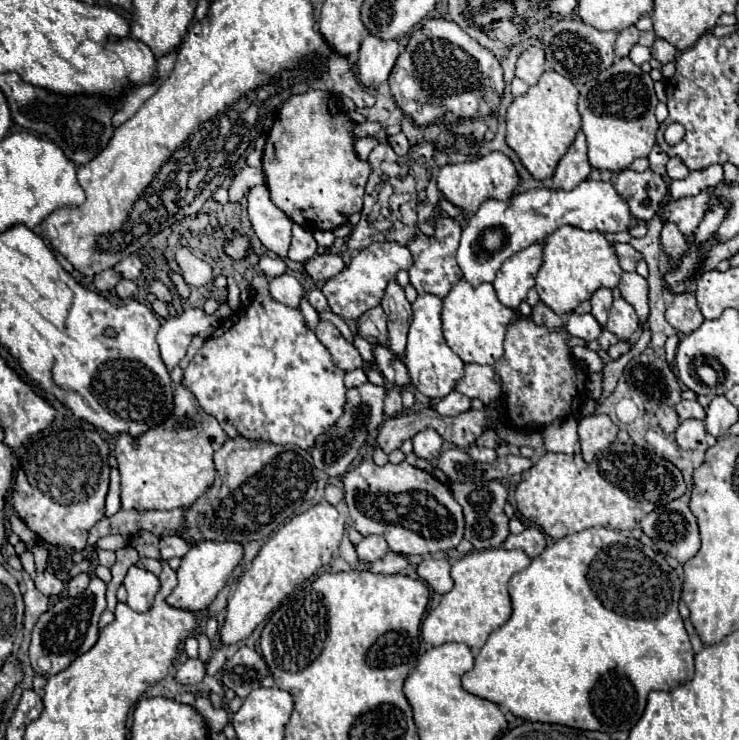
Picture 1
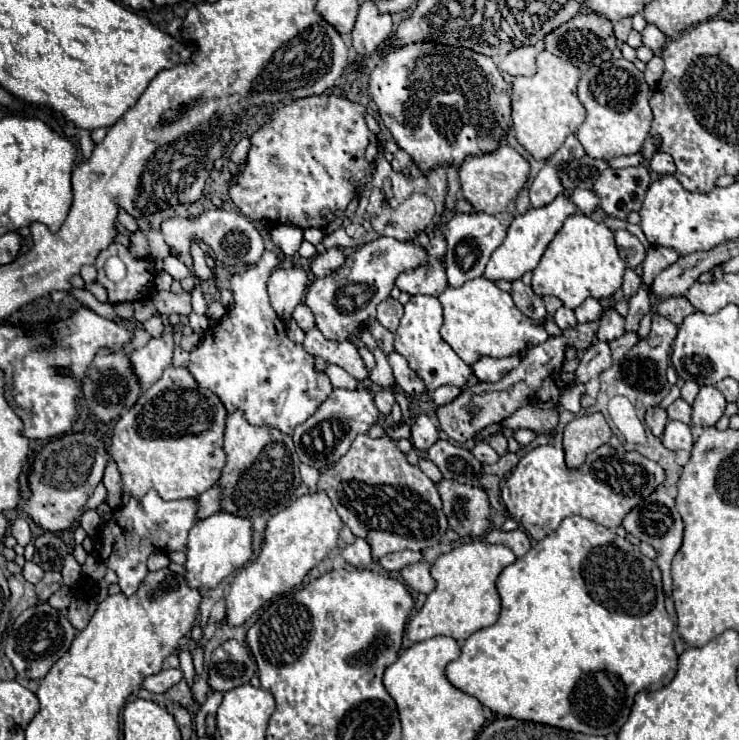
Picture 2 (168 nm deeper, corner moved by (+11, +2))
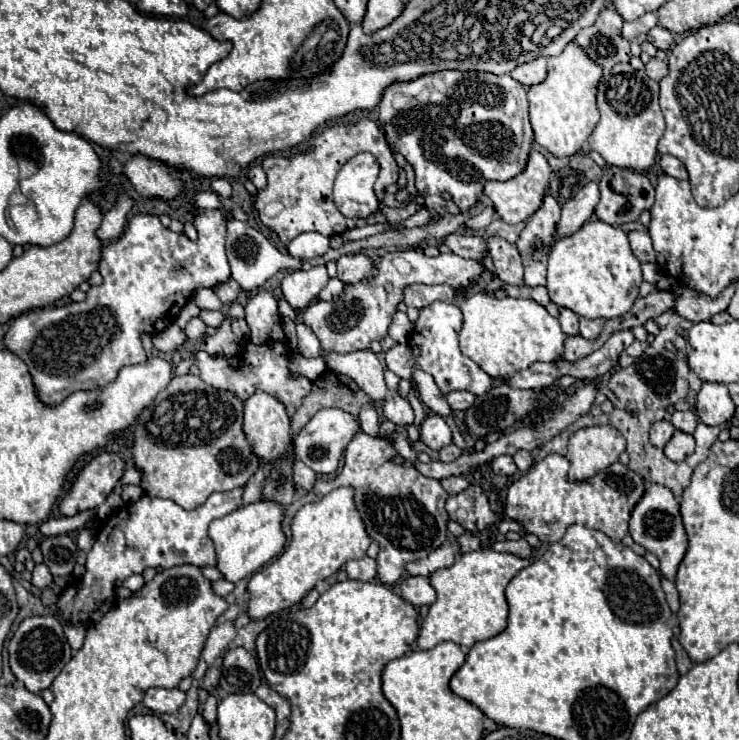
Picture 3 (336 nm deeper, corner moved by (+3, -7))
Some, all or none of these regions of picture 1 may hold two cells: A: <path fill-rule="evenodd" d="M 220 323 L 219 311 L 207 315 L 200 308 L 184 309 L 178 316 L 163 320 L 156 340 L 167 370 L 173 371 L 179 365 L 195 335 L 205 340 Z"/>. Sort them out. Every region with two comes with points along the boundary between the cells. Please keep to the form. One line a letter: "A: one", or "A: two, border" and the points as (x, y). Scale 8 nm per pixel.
A: one

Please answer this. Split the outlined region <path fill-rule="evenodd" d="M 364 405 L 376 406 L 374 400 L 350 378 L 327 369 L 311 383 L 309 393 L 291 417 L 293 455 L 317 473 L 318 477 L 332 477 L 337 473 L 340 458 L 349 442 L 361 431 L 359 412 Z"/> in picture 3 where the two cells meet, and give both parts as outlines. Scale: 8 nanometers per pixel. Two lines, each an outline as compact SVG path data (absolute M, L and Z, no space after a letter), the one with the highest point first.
M327 369L324 375L311 383L309 393L304 395L291 417L291 437L298 435L319 410L341 409L359 420L359 412L364 405L376 406L374 400L352 378Z
M332 408L319 410L307 422L304 429L292 438L293 455L295 459L302 460L306 466L317 473L318 477L332 477L338 471L340 458L345 455L349 442L360 431L359 420L344 413L344 410Z

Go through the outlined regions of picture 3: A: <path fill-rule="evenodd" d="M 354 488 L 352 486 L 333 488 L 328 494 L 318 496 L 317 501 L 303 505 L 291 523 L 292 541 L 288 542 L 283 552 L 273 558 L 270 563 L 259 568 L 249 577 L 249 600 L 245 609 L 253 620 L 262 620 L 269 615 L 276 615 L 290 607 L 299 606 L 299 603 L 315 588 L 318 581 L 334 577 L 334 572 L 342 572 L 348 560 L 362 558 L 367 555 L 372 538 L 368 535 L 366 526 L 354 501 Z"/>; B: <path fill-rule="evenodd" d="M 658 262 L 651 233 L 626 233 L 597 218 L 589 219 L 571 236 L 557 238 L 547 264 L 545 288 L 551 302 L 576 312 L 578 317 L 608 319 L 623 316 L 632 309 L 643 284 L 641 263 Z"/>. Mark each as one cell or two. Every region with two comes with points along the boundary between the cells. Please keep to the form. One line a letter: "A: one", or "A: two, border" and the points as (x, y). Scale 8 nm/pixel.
A: one
B: two, border (628, 233), (630, 249), (640, 263)

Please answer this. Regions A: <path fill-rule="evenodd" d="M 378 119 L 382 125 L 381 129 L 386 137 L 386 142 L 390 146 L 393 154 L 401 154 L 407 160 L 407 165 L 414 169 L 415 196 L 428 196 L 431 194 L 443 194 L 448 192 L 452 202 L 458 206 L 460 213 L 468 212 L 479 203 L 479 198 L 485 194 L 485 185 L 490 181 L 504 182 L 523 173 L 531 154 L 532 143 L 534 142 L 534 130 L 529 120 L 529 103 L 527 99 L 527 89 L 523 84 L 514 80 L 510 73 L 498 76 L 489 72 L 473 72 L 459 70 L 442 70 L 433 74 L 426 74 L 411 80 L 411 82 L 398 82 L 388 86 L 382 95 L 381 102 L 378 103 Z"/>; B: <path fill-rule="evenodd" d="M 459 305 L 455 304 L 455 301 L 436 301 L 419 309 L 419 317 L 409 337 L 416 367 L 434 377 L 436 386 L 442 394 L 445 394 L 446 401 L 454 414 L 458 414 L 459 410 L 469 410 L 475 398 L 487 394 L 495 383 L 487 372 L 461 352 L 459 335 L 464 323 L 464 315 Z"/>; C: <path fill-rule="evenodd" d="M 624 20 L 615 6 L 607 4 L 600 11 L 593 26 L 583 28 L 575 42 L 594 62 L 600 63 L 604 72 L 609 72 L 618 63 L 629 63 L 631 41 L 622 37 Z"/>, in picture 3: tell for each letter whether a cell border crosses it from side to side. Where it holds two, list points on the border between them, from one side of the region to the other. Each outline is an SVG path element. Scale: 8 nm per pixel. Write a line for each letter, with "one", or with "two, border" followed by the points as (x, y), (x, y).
A: one
B: two, border (445, 395), (452, 389), (465, 389), (471, 391), (476, 396)
C: one

